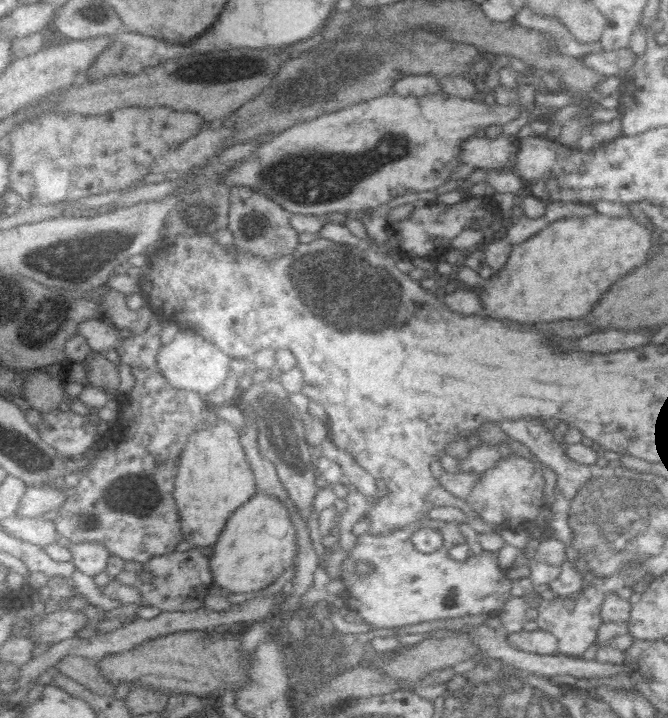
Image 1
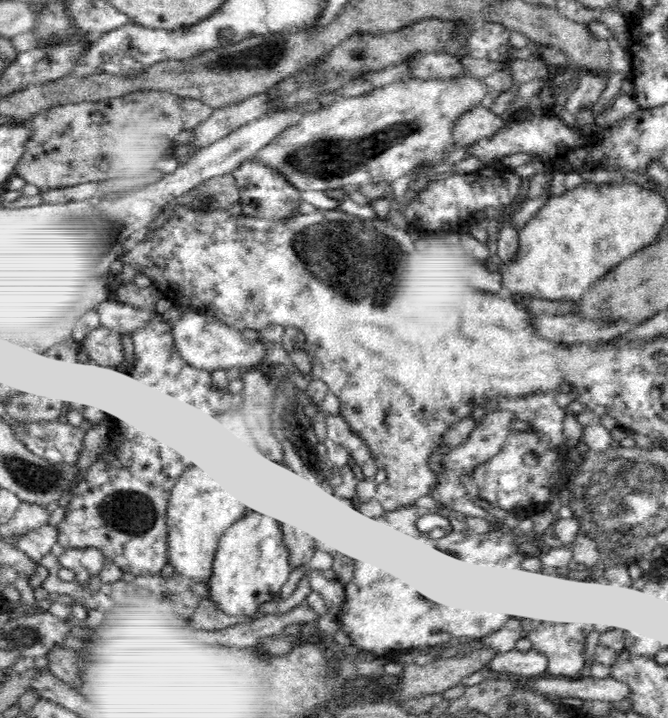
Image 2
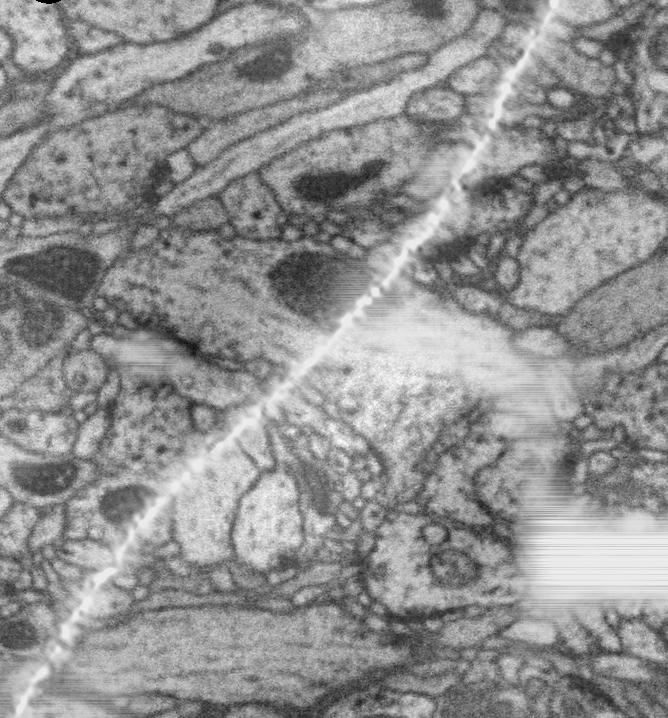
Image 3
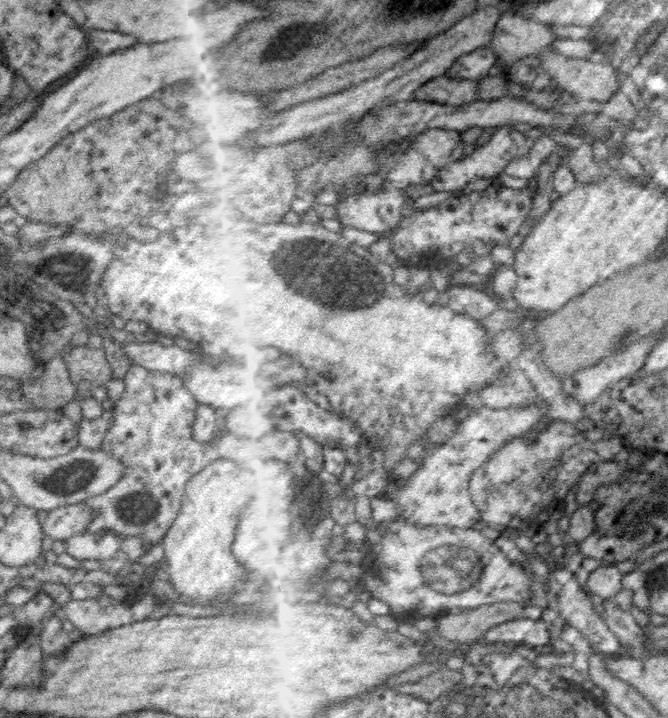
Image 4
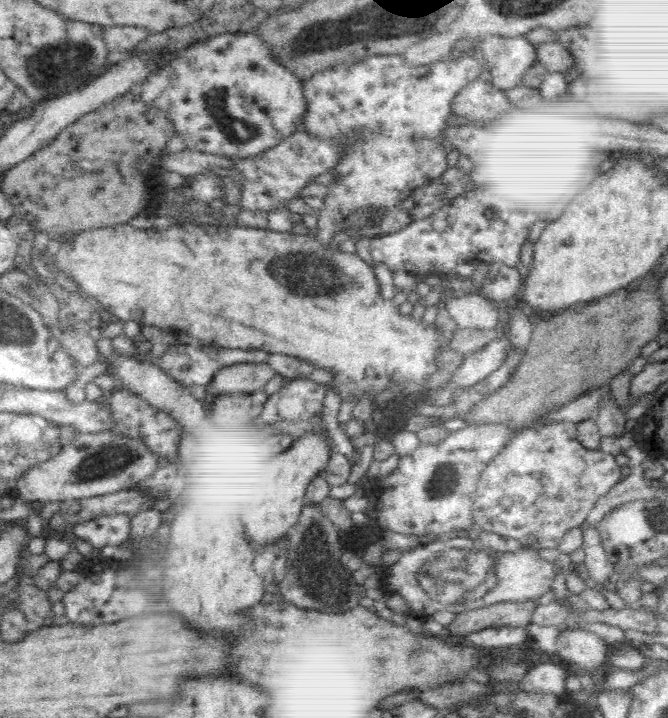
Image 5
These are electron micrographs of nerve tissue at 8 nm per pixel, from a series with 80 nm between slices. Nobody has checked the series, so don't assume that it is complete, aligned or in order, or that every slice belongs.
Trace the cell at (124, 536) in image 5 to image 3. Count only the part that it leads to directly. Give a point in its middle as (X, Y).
(87, 555)

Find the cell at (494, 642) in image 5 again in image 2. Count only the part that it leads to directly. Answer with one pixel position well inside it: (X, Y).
(531, 664)

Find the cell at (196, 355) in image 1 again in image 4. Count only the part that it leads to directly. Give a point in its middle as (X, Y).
(225, 387)

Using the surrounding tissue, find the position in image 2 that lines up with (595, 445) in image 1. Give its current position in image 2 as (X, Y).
(603, 424)

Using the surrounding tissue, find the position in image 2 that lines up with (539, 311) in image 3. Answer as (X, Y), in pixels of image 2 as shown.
(542, 296)

